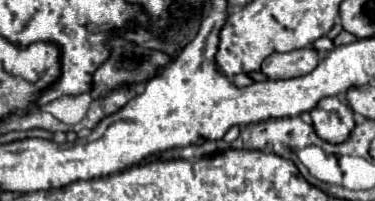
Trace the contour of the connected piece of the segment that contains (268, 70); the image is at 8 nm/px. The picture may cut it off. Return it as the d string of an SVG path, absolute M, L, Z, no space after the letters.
M301 48L265 58L261 64L261 72L269 80L287 80L309 74L317 64L319 64L317 52L313 48Z

